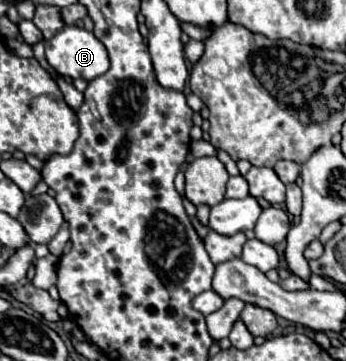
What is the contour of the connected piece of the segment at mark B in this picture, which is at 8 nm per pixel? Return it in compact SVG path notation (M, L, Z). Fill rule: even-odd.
M65 26L57 36L45 40L47 62L63 76L95 80L109 70L105 46L93 32L77 26Z

